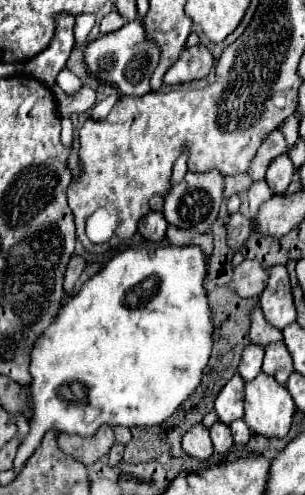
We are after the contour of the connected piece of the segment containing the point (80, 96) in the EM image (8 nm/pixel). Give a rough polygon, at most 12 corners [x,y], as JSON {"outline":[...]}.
{"outline":[[82,86],[68,94],[52,92],[62,118],[82,114],[96,102],[96,92]]}

